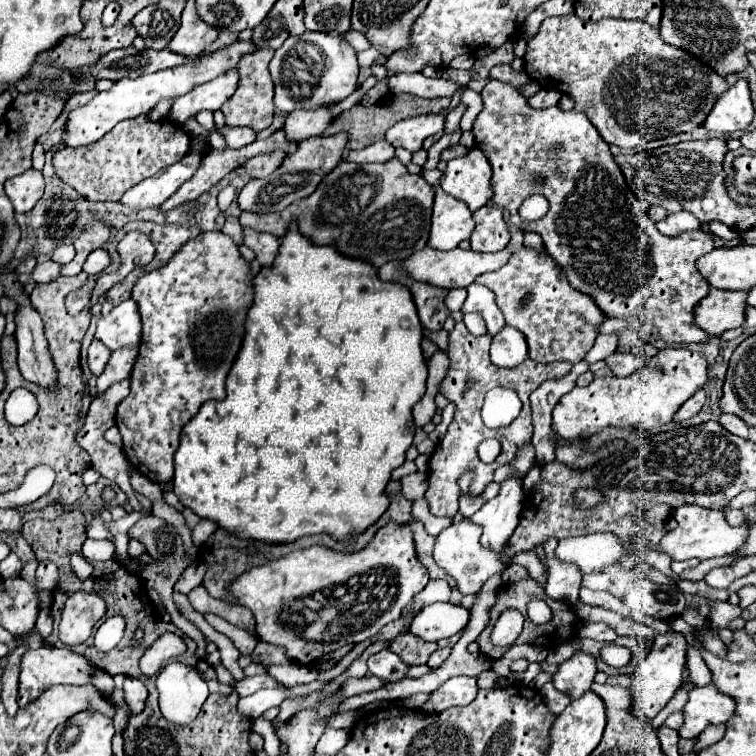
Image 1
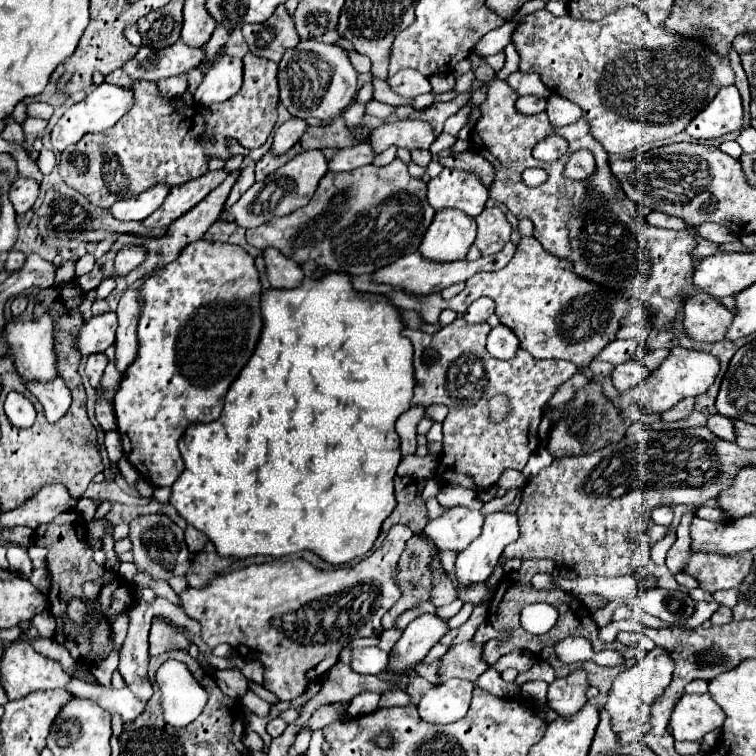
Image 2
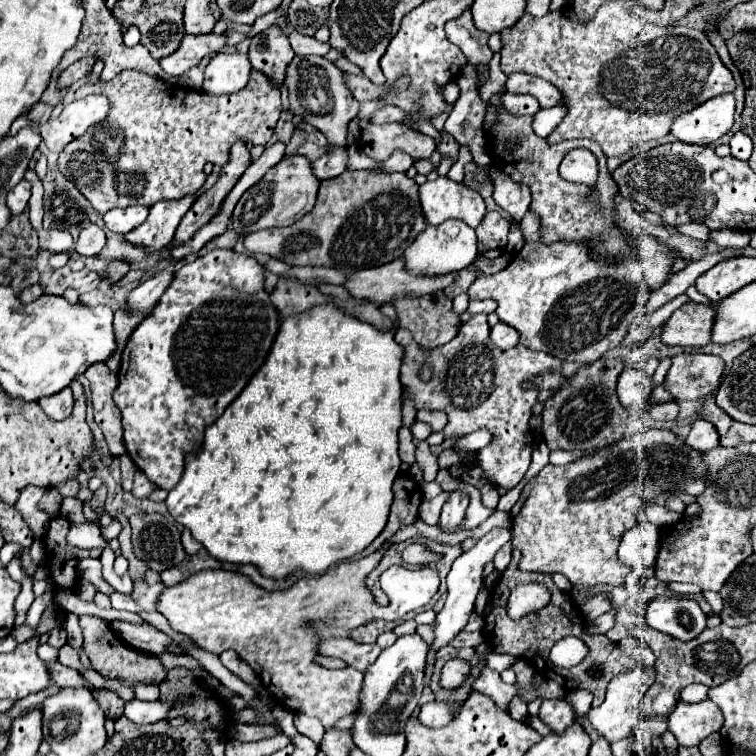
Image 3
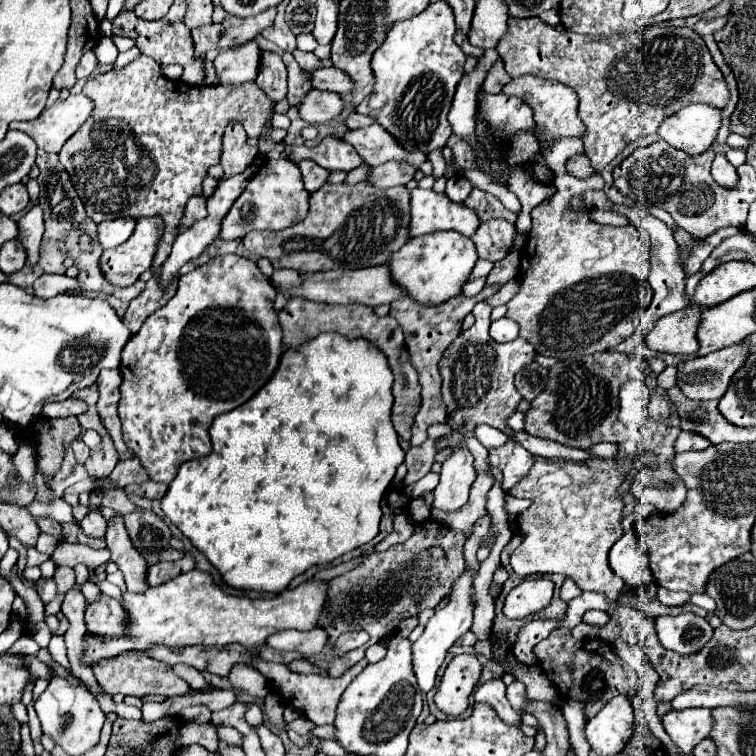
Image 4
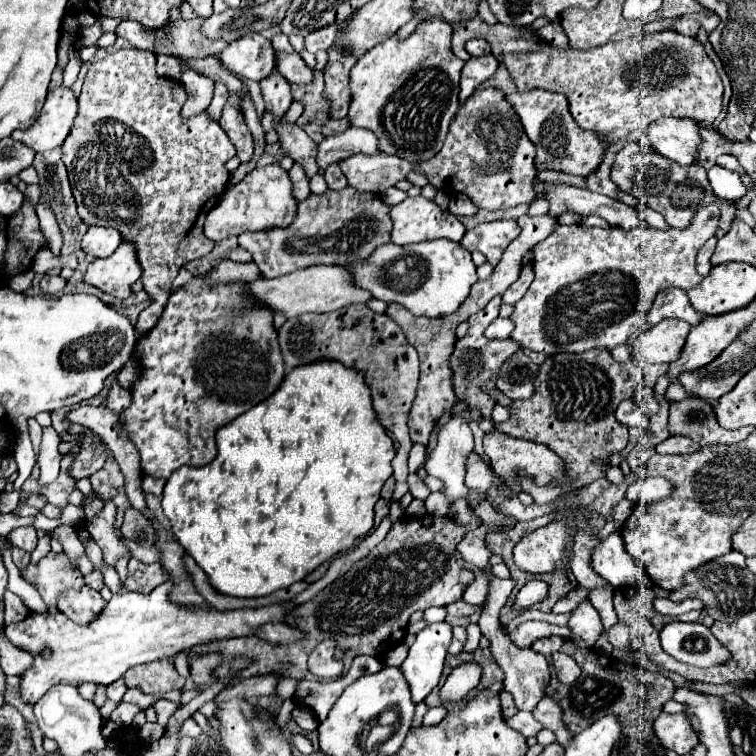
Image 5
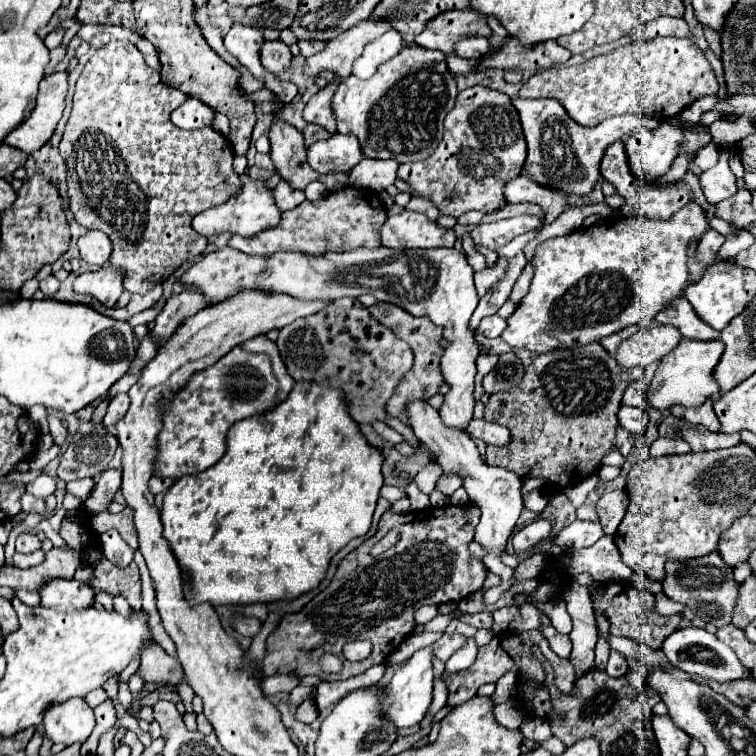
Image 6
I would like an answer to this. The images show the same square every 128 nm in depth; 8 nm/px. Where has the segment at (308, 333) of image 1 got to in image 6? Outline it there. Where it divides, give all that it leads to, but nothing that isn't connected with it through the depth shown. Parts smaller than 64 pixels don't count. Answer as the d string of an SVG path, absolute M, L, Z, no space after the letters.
M294 384L294 390L290 392L288 400L278 404L272 412L256 414L252 418L244 418L236 422L230 428L226 442L228 442L228 450L218 464L214 464L212 468L196 476L182 476L164 496L164 506L160 512L162 524L164 524L164 538L168 540L176 556L176 562L182 568L182 574L188 574L186 576L188 584L184 584L184 598L190 604L208 602L214 608L228 606L228 604L248 606L256 602L268 604L268 602L280 602L280 600L296 600L298 596L310 592L324 580L328 564L340 548L344 548L352 538L368 534L372 526L374 506L382 488L384 458L376 448L372 448L366 442L366 438L358 430L358 424L348 416L348 412L344 412L344 404L340 404L340 396L336 396L336 392L328 392L328 388L316 388L316 384L314 386L308 384L308 388L304 388L304 384Z

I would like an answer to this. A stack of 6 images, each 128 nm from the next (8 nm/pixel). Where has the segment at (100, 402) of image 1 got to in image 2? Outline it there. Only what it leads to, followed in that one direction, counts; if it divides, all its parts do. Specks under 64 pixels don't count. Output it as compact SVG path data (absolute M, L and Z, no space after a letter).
M116 346L108 348L104 354L108 356L108 366L104 372L104 396L108 396L108 400L112 400L116 394L116 388L120 384L120 378L122 378L122 374L116 370Z

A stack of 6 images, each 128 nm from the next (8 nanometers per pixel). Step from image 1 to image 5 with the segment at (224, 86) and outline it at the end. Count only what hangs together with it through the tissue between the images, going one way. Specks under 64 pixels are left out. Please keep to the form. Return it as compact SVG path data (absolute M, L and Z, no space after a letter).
M262 34L240 36L226 44L220 58L228 70L256 82L268 78L274 70L274 48Z

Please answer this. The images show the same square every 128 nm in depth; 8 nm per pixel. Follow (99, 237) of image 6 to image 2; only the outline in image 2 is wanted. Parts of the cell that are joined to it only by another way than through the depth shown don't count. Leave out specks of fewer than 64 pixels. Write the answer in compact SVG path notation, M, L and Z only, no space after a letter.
M156 184L156 188L150 188L150 192L142 192L140 196L136 196L132 200L116 202L110 208L110 214L116 220L122 220L122 222L128 222L128 220L144 220L156 208L160 208L160 204L164 202L164 196L166 194L168 194L168 188L164 188L164 184Z

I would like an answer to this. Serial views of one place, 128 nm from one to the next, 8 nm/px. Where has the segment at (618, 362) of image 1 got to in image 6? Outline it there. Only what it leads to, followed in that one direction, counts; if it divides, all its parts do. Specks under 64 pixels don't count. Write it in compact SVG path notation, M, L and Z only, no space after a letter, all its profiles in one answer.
M622 406L618 412L618 424L632 432L634 436L644 436L646 432L646 424L648 424L648 414L640 408L632 408L632 406Z

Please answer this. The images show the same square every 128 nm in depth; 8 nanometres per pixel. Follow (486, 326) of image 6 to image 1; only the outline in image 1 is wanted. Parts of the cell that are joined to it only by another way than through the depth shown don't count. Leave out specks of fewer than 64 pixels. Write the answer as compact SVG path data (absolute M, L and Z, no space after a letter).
M504 326L494 338L490 346L490 360L496 366L502 368L514 368L528 356L524 334L518 330L512 330L510 326Z

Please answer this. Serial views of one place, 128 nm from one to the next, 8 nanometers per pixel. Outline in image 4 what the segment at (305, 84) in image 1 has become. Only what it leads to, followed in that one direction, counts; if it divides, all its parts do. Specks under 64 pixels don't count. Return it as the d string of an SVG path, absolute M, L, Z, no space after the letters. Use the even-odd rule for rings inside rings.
M310 90L300 102L300 118L306 122L330 122L342 110L342 100L334 92ZM336 136L326 138L324 142L320 142L314 148L308 148L304 145L294 146L288 158L292 162L296 162L296 164L300 160L311 159L314 162L318 162L322 168L330 170L330 172L338 172L338 170L350 172L350 170L354 170L354 168L364 164L362 156L350 144L344 144Z

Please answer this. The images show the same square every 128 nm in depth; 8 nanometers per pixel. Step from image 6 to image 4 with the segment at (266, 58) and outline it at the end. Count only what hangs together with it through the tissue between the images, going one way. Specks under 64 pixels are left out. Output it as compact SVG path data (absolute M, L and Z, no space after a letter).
M314 68L306 72L310 86L318 90L328 90L328 92L338 92L338 94L348 94L352 90L352 82L344 72L336 68Z

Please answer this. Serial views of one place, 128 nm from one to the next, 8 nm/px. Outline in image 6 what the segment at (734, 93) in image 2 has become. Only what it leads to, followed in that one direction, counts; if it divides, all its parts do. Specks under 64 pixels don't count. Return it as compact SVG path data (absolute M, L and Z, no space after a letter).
M662 122L656 130L638 128L624 142L624 152L632 172L644 182L666 174L678 156L682 140L682 130L670 126L668 122Z

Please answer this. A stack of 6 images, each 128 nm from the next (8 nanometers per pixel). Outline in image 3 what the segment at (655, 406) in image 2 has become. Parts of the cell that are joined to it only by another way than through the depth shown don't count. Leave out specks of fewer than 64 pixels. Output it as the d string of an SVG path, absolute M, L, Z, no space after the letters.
M678 354L664 386L676 400L698 400L712 394L722 380L724 360L712 354Z

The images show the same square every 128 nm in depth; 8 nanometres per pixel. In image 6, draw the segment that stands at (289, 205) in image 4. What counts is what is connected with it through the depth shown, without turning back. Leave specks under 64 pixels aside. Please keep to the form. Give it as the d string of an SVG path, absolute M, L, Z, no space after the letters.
M244 176L242 182L244 182L244 188L236 198L228 200L222 206L210 208L208 212L204 212L192 220L192 228L198 234L212 236L216 232L230 232L230 234L240 234L240 236L254 236L280 222L280 210L276 208L274 200L272 200L272 190L268 190L264 186L264 182L254 182L248 176Z

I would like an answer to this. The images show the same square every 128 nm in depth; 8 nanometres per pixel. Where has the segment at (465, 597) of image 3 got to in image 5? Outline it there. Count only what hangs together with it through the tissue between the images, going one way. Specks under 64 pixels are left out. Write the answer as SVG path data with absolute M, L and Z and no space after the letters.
M438 622L426 626L410 646L408 658L400 666L412 694L412 702L420 704L438 686L446 650L452 642L452 626Z

